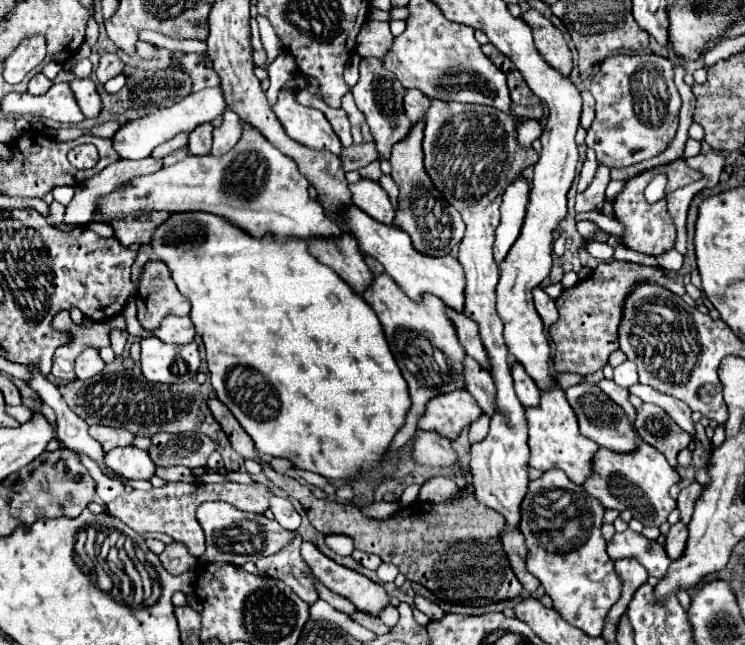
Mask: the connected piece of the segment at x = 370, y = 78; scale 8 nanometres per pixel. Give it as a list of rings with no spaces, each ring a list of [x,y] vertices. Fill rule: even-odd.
[[[366,58],[360,62],[360,80],[358,84],[352,88],[356,106],[362,110],[362,114],[366,116],[366,124],[370,128],[370,134],[374,138],[376,150],[380,154],[380,158],[388,160],[392,148],[406,140],[406,136],[412,130],[412,122],[408,120],[404,106],[402,106],[402,98],[404,98],[404,88],[398,82],[398,78],[394,74],[390,74],[386,68],[382,68],[380,58]]]

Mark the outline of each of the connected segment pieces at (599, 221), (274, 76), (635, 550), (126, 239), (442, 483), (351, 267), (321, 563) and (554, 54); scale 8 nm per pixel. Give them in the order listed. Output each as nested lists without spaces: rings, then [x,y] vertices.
[[[578,212],[574,218],[576,218],[576,222],[580,222],[580,220],[590,220],[590,222],[594,222],[600,230],[604,230],[604,232],[608,232],[608,234],[622,236],[622,226],[620,226],[618,222],[614,222],[614,218],[608,218],[608,216],[602,214],[602,212]]]
[[[282,52],[268,68],[268,74],[270,74],[270,88],[266,92],[268,96],[268,102],[270,106],[274,104],[274,100],[278,98],[278,88],[292,78],[292,74],[296,72],[296,62],[294,58],[288,54],[288,52]]]
[[[626,530],[616,534],[608,546],[606,552],[612,560],[620,560],[620,558],[636,558],[640,560],[640,564],[644,568],[648,568],[650,576],[656,578],[664,578],[670,566],[670,558],[664,552],[664,546],[660,546],[654,540],[646,540],[644,536],[640,536],[638,532]]]
[[[156,212],[154,216],[146,216],[146,218],[138,218],[138,220],[112,220],[108,224],[114,228],[116,238],[124,246],[130,246],[134,242],[138,242],[138,244],[150,244],[152,242],[150,236],[154,234],[154,230],[164,220],[168,220],[168,212]]]
[[[438,476],[438,478],[428,480],[428,482],[422,486],[422,490],[420,490],[420,500],[438,502],[438,504],[459,500],[460,496],[454,499],[454,492],[458,492],[458,486],[456,486],[450,478]]]
[[[342,234],[338,240],[308,240],[310,254],[330,266],[356,294],[364,294],[372,286],[372,272],[360,256],[358,244],[350,234]]]
[[[312,542],[302,544],[302,560],[310,566],[316,580],[320,580],[328,590],[348,598],[356,610],[378,618],[380,612],[390,606],[390,596],[380,584],[326,558]]]
[[[528,10],[522,14],[522,20],[530,24],[534,32],[534,42],[538,44],[538,52],[542,52],[542,58],[552,64],[552,68],[558,68],[564,76],[572,72],[572,52],[562,36],[562,32],[544,18],[538,10]]]

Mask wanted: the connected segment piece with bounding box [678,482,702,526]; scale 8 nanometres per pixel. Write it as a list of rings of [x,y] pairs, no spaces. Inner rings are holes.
[[[690,484],[688,488],[684,488],[678,496],[678,510],[680,510],[680,520],[688,526],[692,520],[692,512],[694,512],[694,504],[696,500],[702,496],[702,486],[700,484]]]

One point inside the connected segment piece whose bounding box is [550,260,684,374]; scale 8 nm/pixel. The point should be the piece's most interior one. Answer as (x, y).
(586, 331)

